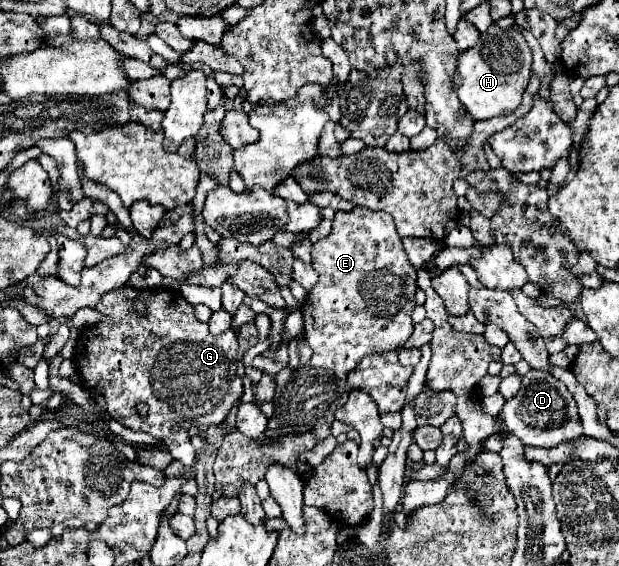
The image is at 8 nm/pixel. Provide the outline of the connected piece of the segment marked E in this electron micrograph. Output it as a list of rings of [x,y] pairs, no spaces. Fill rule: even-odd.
[[[367,207],[339,211],[331,235],[313,245],[311,257],[319,281],[301,307],[305,339],[313,349],[311,367],[329,367],[345,379],[363,357],[393,351],[411,337],[417,269],[407,259],[391,215]]]

